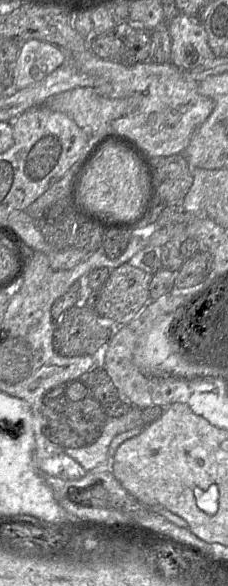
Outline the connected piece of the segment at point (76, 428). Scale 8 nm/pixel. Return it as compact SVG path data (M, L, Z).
M104 368L89 370L78 379L51 387L43 396L42 433L63 448L85 447L99 438L107 417L125 415L131 406L119 399L119 392Z

